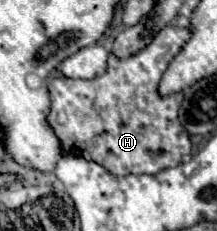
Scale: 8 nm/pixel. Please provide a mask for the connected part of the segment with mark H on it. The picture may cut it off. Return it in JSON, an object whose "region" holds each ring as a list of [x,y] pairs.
{"region":[[[168,25],[142,53],[126,61],[110,55],[108,71],[102,77],[92,81],[50,79],[48,91],[52,109],[48,123],[60,137],[62,149],[70,155],[96,161],[118,177],[130,173],[160,173],[168,167],[176,167],[182,155],[192,153],[190,133],[178,119],[184,93],[160,95],[158,91],[164,71],[182,51],[190,35],[190,27]]]}

